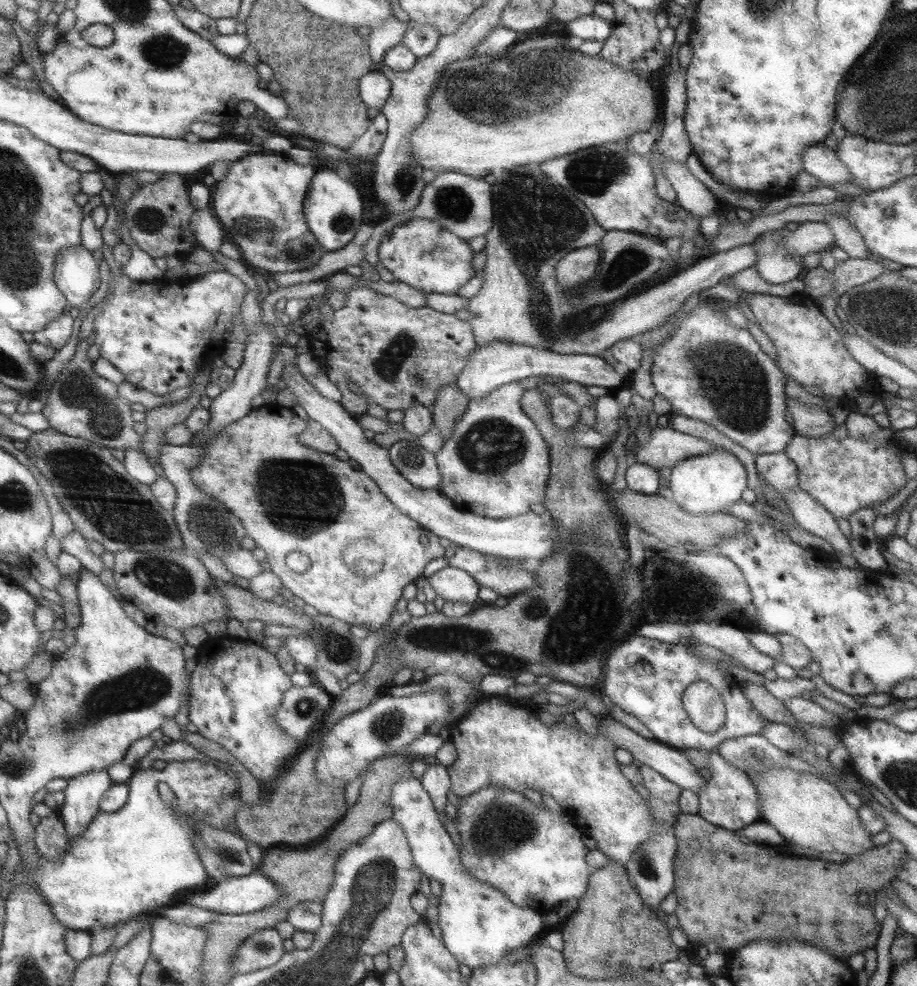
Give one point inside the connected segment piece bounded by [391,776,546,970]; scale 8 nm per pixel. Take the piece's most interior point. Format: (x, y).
(479, 925)

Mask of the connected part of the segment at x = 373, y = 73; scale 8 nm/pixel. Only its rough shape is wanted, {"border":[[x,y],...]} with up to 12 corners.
{"border":[[379,70],[361,76],[363,105],[382,110],[390,80]]}

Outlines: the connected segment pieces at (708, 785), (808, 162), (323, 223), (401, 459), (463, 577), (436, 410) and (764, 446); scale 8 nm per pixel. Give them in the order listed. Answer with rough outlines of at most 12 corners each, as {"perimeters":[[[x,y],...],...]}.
{"perimeters":[[[706,752],[697,815],[730,831],[759,820],[747,774]],[[816,142],[802,154],[803,171],[825,188],[852,183],[833,150]],[[315,171],[303,214],[319,248],[343,248],[364,223],[355,182]],[[417,440],[387,450],[407,483],[435,490],[441,474],[434,455]],[[442,564],[427,577],[445,601],[473,604],[479,585],[465,570]],[[456,384],[436,392],[432,424],[444,441],[468,400]],[[716,299],[654,346],[651,382],[755,455],[784,451],[786,376]]]}

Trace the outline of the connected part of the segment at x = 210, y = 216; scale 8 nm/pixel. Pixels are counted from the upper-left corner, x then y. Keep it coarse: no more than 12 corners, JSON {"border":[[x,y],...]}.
{"border":[[194,209],[190,229],[197,244],[219,252],[224,226],[209,209]]}

